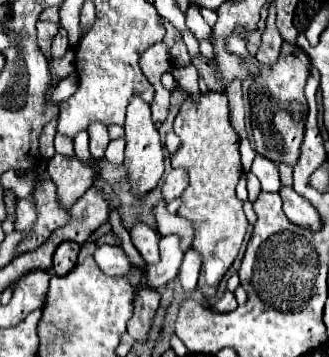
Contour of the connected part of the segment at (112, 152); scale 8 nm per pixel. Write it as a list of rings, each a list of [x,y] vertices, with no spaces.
[[[125,138],[111,140],[107,150],[105,150],[105,158],[113,164],[122,164],[125,155]]]

